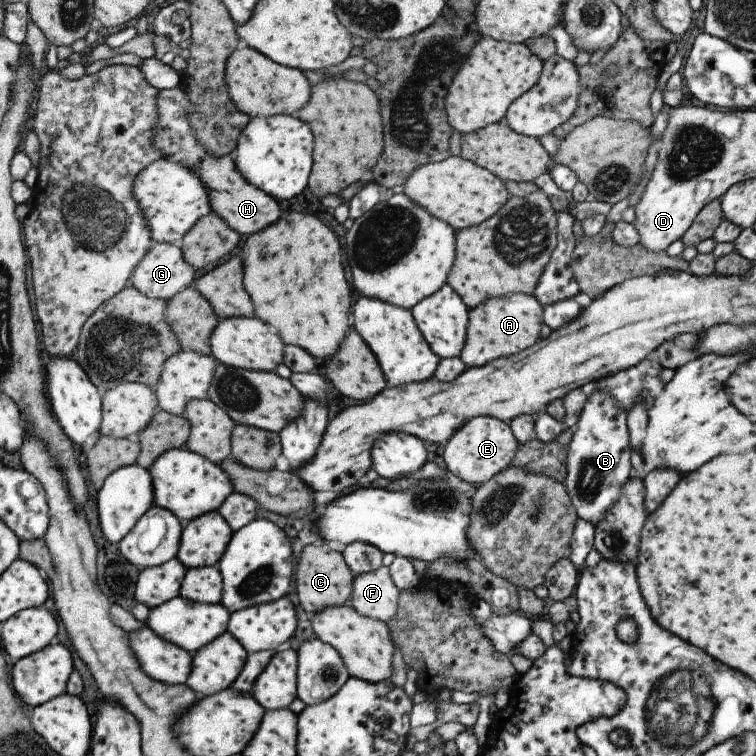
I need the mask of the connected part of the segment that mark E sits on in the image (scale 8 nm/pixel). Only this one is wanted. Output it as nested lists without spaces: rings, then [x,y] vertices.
[[[475,417],[460,426],[446,440],[443,446],[443,462],[446,470],[459,480],[465,480],[468,484],[481,484],[507,468],[518,444],[506,422],[493,417]]]

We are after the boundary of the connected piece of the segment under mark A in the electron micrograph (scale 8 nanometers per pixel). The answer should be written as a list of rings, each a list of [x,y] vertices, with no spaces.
[[[511,293],[502,297],[488,298],[480,305],[468,309],[466,333],[459,360],[465,367],[478,367],[493,358],[509,356],[531,346],[539,340],[543,307],[531,294]]]

